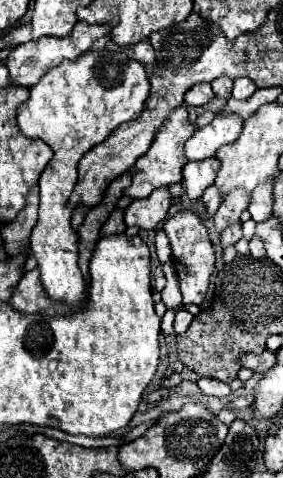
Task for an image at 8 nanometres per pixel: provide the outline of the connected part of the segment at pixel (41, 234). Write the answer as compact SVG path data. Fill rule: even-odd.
M95 45L77 61L63 61L61 65L47 71L47 75L31 87L31 97L17 109L17 125L25 137L41 139L53 149L53 159L45 167L39 179L39 219L31 231L31 253L37 259L37 269L41 273L41 283L51 301L67 303L69 307L81 307L85 295L85 279L77 265L79 241L77 231L71 227L73 207L69 205L69 195L77 183L77 165L79 159L97 143L101 143L111 131L115 131L123 121L133 121L145 107L145 99L149 95L149 77L139 61L129 59L123 51L109 51L105 47Z

